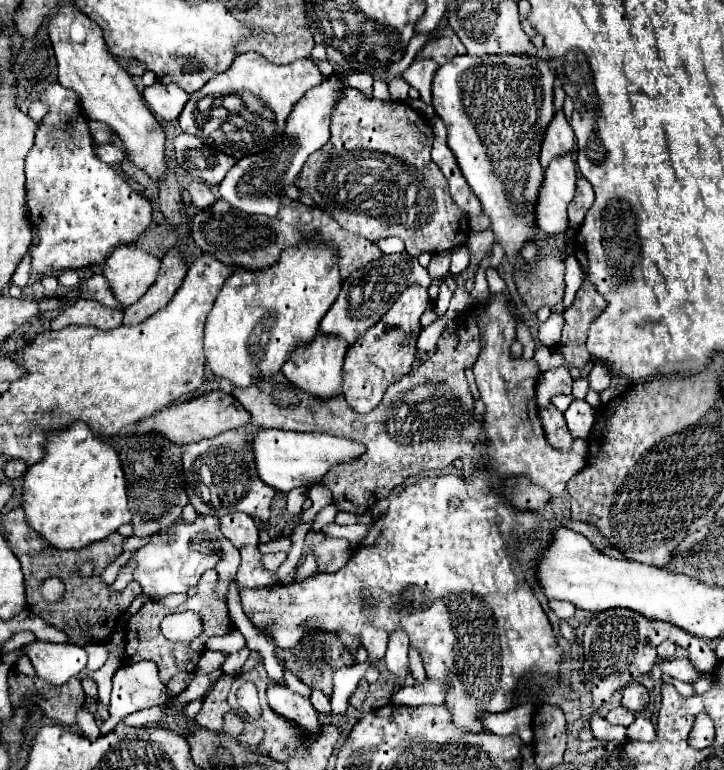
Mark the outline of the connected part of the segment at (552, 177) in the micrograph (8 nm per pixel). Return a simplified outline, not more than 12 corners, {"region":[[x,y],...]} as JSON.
{"region":[[570,156],[546,168],[536,228],[554,236],[568,228],[566,208],[576,190]]}

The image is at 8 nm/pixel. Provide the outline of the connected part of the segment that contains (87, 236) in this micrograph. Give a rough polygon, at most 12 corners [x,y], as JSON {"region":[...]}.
{"region":[[50,84],[26,156],[32,276],[134,244],[150,202]]}

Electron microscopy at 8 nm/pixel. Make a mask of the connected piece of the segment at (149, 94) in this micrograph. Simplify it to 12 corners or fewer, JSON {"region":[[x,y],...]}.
{"region":[[176,84],[146,86],[154,116],[176,120],[190,98]]}

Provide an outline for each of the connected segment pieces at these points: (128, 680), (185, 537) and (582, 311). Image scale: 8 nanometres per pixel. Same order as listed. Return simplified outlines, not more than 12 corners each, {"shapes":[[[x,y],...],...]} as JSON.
{"shapes":[[[154,662],[120,668],[112,684],[116,722],[150,706],[169,715],[175,697]],[[214,516],[176,522],[130,560],[150,598],[184,594],[215,568]],[[584,280],[564,312],[556,346],[568,366],[584,368],[590,322],[606,300]]]}

